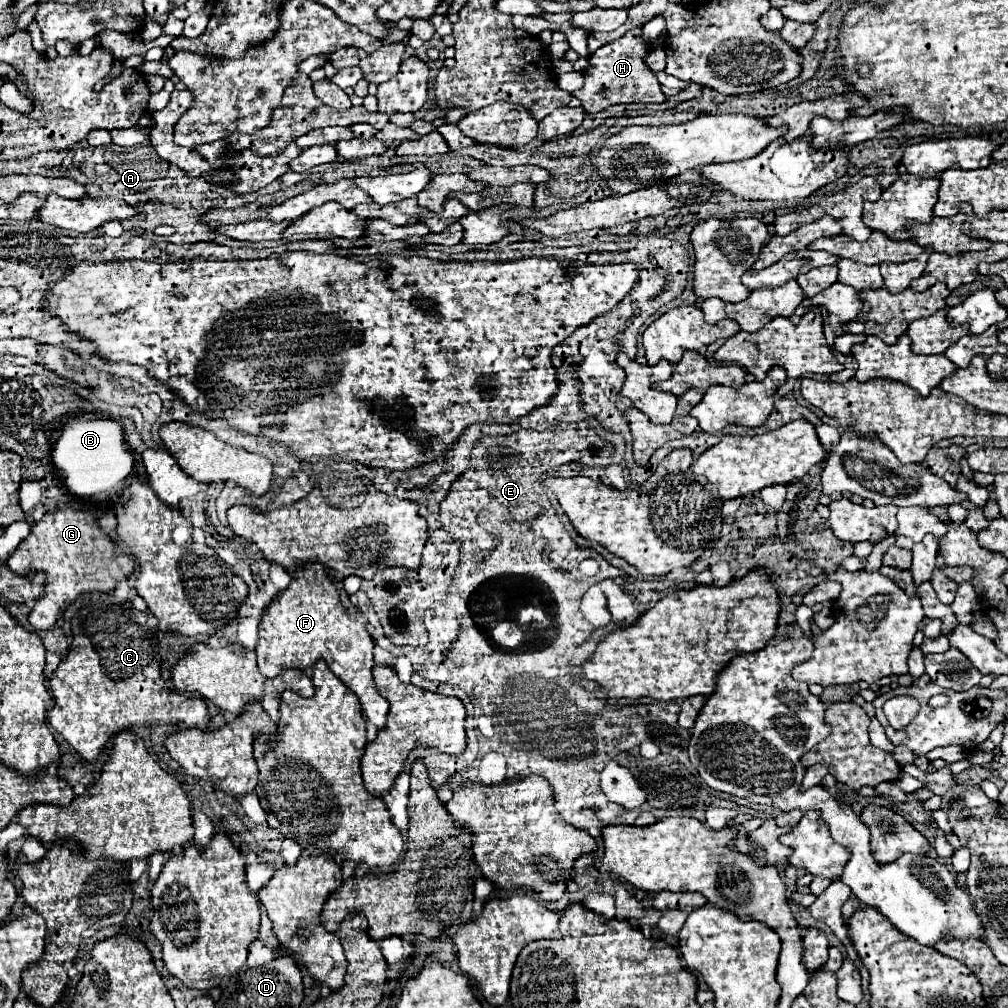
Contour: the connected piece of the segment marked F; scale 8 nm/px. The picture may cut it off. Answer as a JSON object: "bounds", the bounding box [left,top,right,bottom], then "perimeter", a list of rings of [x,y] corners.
{"bounds":[255,571,389,729],"perimeter":[[[305,571],[295,577],[291,587],[279,593],[279,597],[265,609],[265,619],[259,623],[255,653],[261,675],[267,675],[269,679],[277,677],[285,669],[305,671],[323,659],[329,669],[359,697],[367,721],[377,729],[385,727],[389,703],[377,693],[373,683],[373,639],[367,633],[363,619],[355,617],[355,609],[347,593],[341,603],[339,589],[333,585],[327,571]]]}

